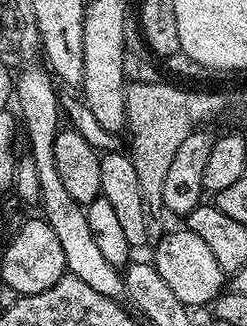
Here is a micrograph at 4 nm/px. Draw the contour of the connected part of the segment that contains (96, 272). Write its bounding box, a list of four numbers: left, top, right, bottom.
[16,65,127,300]

